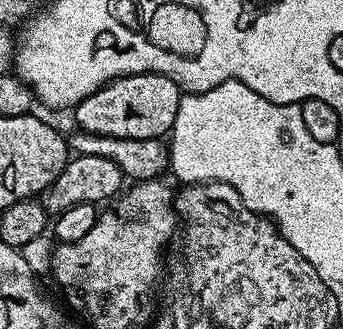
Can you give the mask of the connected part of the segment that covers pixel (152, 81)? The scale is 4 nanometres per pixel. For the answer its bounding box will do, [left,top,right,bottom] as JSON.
[73,72,181,139]

